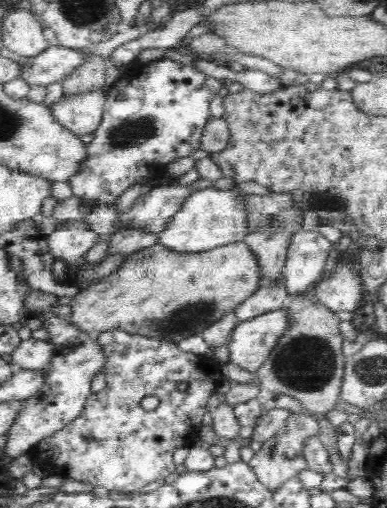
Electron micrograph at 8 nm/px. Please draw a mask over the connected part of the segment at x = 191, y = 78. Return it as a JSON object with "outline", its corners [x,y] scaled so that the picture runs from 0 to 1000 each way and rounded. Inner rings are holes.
{"outline":[[[437,114],[346,128],[271,185],[264,238],[230,283],[233,311],[209,339],[176,354],[189,390],[235,415],[256,400],[292,400],[333,366],[354,364],[357,352],[416,343],[429,335],[429,323],[452,309],[496,305],[517,291],[535,242],[548,234],[540,205],[563,189],[576,167],[576,157],[530,150],[499,130],[478,130]]]}

